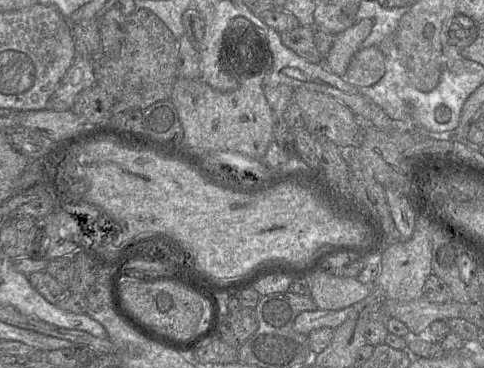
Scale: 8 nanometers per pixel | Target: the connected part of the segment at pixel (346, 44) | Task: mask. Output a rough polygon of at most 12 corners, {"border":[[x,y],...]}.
{"border":[[362,19],[335,35],[325,67],[344,77],[371,30]]}

